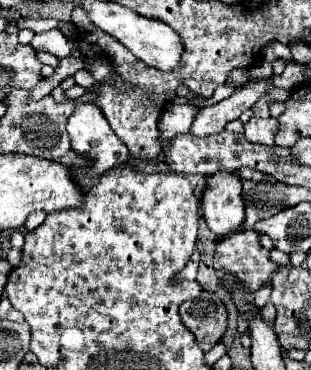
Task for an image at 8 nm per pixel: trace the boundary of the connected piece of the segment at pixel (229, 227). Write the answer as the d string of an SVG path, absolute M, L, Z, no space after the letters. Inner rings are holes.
M216 173L208 177L208 191L204 191L202 217L206 225L218 235L228 237L242 231L246 213L242 201L242 183L236 173Z

